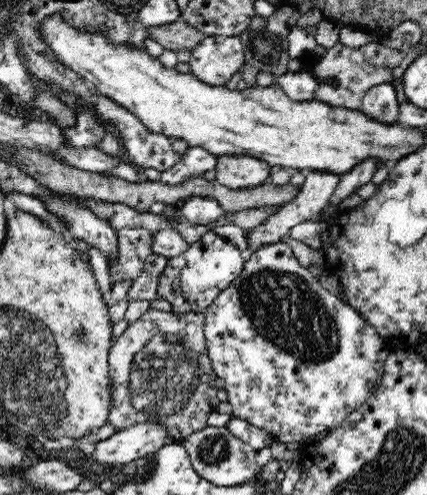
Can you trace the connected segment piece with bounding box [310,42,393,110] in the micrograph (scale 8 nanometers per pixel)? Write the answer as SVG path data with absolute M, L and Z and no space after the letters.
M340 42L336 46L328 48L326 54L320 57L318 63L310 71L317 82L317 89L313 96L314 101L352 110L361 107L362 99L370 87L390 83L393 80L392 68L370 65L364 60L360 49L350 48Z

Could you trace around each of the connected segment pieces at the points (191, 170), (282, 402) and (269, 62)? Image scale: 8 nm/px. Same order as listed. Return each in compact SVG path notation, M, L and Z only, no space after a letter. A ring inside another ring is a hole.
M185 147L182 158L176 166L161 172L161 183L180 185L204 173L214 171L218 158L201 147Z
M283 241L262 245L252 254L250 260L245 262L242 273L230 283L226 290L222 291L204 310L204 338L208 347L208 357L214 367L215 373L225 382L224 389L228 395L228 403L232 405L232 415L254 426L268 431L276 441L299 442L313 437L322 432L336 428L343 420L356 411L366 400L373 396L378 382L384 374L384 364L388 354L392 351L385 344L385 340L378 334L378 331L364 320L341 296L331 294L322 287L317 276L311 274L306 267L300 266L298 258L294 256L290 246Z
M288 3L277 8L272 16L254 16L248 28L239 34L247 63L260 72L270 72L274 78L288 72L288 18L292 8Z

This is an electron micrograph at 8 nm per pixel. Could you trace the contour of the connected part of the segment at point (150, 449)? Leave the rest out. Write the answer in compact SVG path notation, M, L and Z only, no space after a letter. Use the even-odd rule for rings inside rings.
M146 421L118 430L109 438L98 441L94 454L86 456L111 467L148 457L158 452L164 444L174 442L176 440L171 439L166 433L166 425Z

